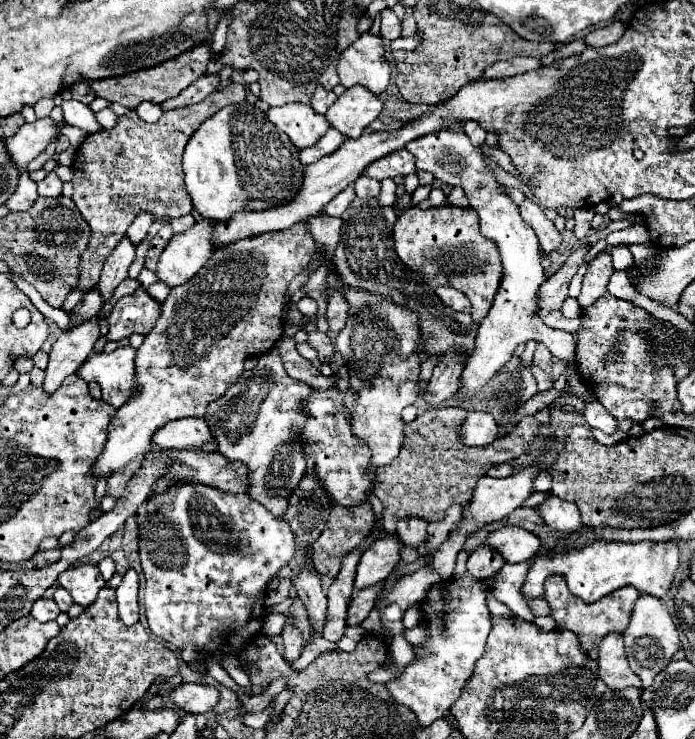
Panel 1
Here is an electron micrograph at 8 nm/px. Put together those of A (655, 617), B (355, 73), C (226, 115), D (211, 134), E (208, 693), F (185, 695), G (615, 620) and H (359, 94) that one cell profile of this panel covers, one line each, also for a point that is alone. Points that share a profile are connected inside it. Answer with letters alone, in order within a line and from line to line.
A
B
C D
E F
G
H

